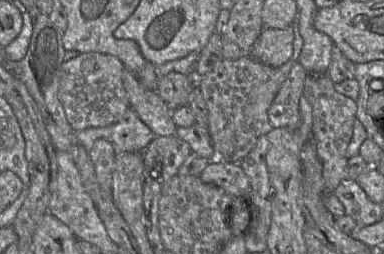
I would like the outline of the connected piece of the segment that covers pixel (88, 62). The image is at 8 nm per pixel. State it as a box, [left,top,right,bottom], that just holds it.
[58,52,129,132]

